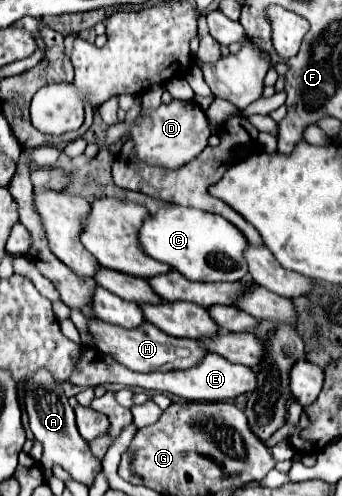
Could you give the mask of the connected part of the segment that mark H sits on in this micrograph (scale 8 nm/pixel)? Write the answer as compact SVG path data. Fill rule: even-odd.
M90 318L88 334L92 336L94 348L98 348L106 356L112 356L114 360L118 360L120 364L124 364L126 368L130 368L134 372L152 372L152 370L166 372L166 370L190 368L196 362L200 362L200 358L206 354L204 346L200 346L198 340L168 336L150 322L144 322L144 324L128 330L122 326L114 326L114 324L106 324L96 318Z

